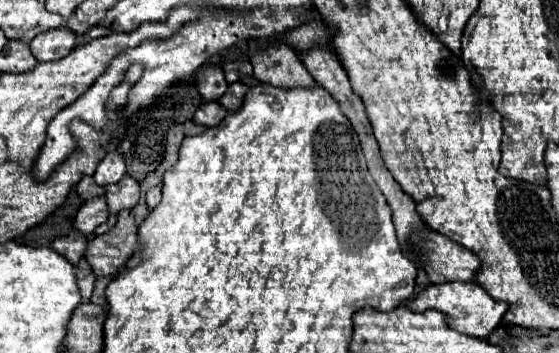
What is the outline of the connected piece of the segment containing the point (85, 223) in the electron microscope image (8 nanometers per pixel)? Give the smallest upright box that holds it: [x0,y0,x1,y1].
[74,197,108,237]

